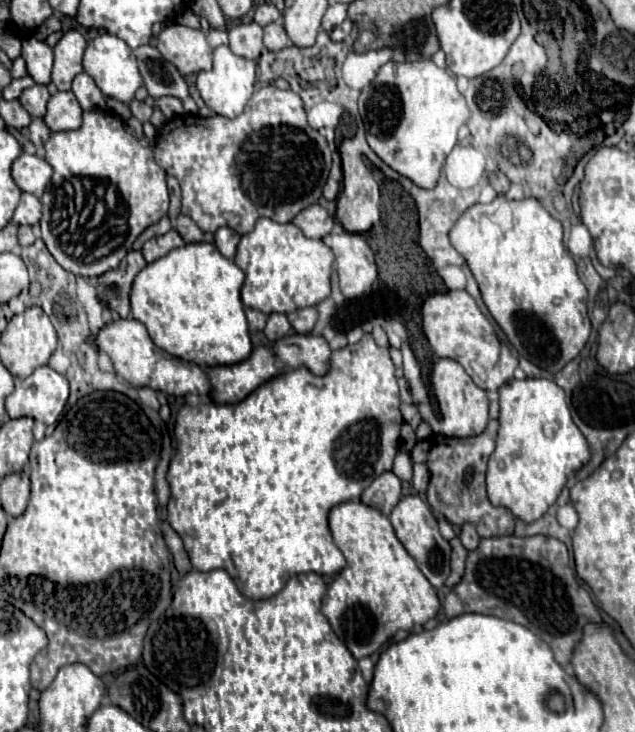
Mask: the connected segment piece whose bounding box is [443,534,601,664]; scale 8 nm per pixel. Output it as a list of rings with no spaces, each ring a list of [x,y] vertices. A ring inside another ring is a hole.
[[[501,536],[481,538],[475,550],[467,552],[465,574],[445,598],[445,616],[455,618],[467,612],[509,618],[537,634],[549,644],[559,664],[569,664],[571,652],[581,640],[587,622],[601,622],[599,610],[589,592],[577,582],[569,566],[567,546],[551,536]]]

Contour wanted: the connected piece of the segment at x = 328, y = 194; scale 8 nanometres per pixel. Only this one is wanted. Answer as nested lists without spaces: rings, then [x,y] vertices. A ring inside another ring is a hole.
[[[329,176],[325,186],[323,187],[323,197],[327,198],[327,200],[335,200],[337,198],[337,194],[340,192],[341,182],[339,182],[339,178],[335,178],[335,176]]]

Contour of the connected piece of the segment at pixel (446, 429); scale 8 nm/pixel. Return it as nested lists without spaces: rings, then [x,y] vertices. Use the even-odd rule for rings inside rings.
[[[437,358],[433,364],[433,374],[431,374],[433,390],[441,408],[441,420],[435,428],[435,432],[441,432],[451,438],[471,438],[477,436],[485,430],[487,420],[489,420],[489,400],[485,396],[485,390],[479,388],[463,370],[463,366],[455,360],[443,360]]]

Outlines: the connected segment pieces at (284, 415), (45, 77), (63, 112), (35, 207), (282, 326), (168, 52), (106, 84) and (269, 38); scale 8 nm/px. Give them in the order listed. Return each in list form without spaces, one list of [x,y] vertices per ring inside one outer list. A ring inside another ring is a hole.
[[[363,334],[363,338],[357,344],[347,344],[345,348],[339,348],[331,354],[329,370],[323,376],[315,376],[313,372],[305,370],[305,366],[287,370],[279,374],[277,378],[271,378],[269,382],[261,384],[253,394],[249,394],[243,402],[239,404],[213,404],[207,400],[207,404],[199,406],[183,406],[177,412],[177,422],[175,422],[175,438],[177,438],[177,454],[173,456],[167,472],[167,480],[171,484],[171,500],[169,500],[169,524],[173,530],[183,536],[185,550],[191,558],[191,564],[199,572],[209,572],[215,568],[227,570],[227,574],[235,580],[239,592],[245,598],[251,600],[263,600],[275,596],[285,582],[301,572],[317,572],[321,576],[335,576],[345,568],[345,556],[343,552],[333,544],[327,516],[329,510],[341,502],[349,500],[359,500],[361,492],[383,472],[391,470],[393,458],[399,448],[399,438],[397,438],[397,420],[399,420],[399,430],[403,424],[403,416],[399,410],[401,398],[399,398],[399,386],[393,370],[393,360],[389,356],[387,348],[381,348],[375,344],[371,334]]]
[[[25,38],[23,40],[23,52],[21,56],[27,62],[27,70],[29,76],[37,82],[37,84],[49,84],[51,82],[51,66],[53,66],[53,50],[37,40],[37,38]]]
[[[55,92],[49,98],[45,124],[51,128],[51,132],[59,130],[75,130],[81,126],[81,106],[73,92]]]
[[[23,192],[21,194],[21,202],[19,202],[19,206],[17,206],[15,214],[13,214],[13,222],[15,224],[29,224],[29,226],[33,226],[39,220],[41,220],[41,202],[39,202],[39,198],[33,196],[33,194]]]
[[[269,314],[269,320],[267,320],[267,326],[265,326],[265,336],[275,342],[279,338],[283,338],[285,334],[291,332],[291,326],[289,326],[289,320],[285,314]]]
[[[169,24],[159,32],[157,50],[165,60],[173,62],[183,76],[211,70],[213,48],[207,44],[207,38],[201,30]]]
[[[101,32],[99,36],[89,40],[85,56],[83,56],[83,68],[95,80],[95,84],[99,86],[99,90],[105,96],[121,100],[125,104],[133,100],[135,90],[143,84],[141,74],[137,70],[137,60],[135,60],[131,48],[121,38],[117,38],[113,34],[107,34],[107,32]]]
[[[271,22],[269,26],[265,26],[265,46],[269,50],[283,50],[285,46],[291,46],[291,40],[285,34],[281,22]]]

